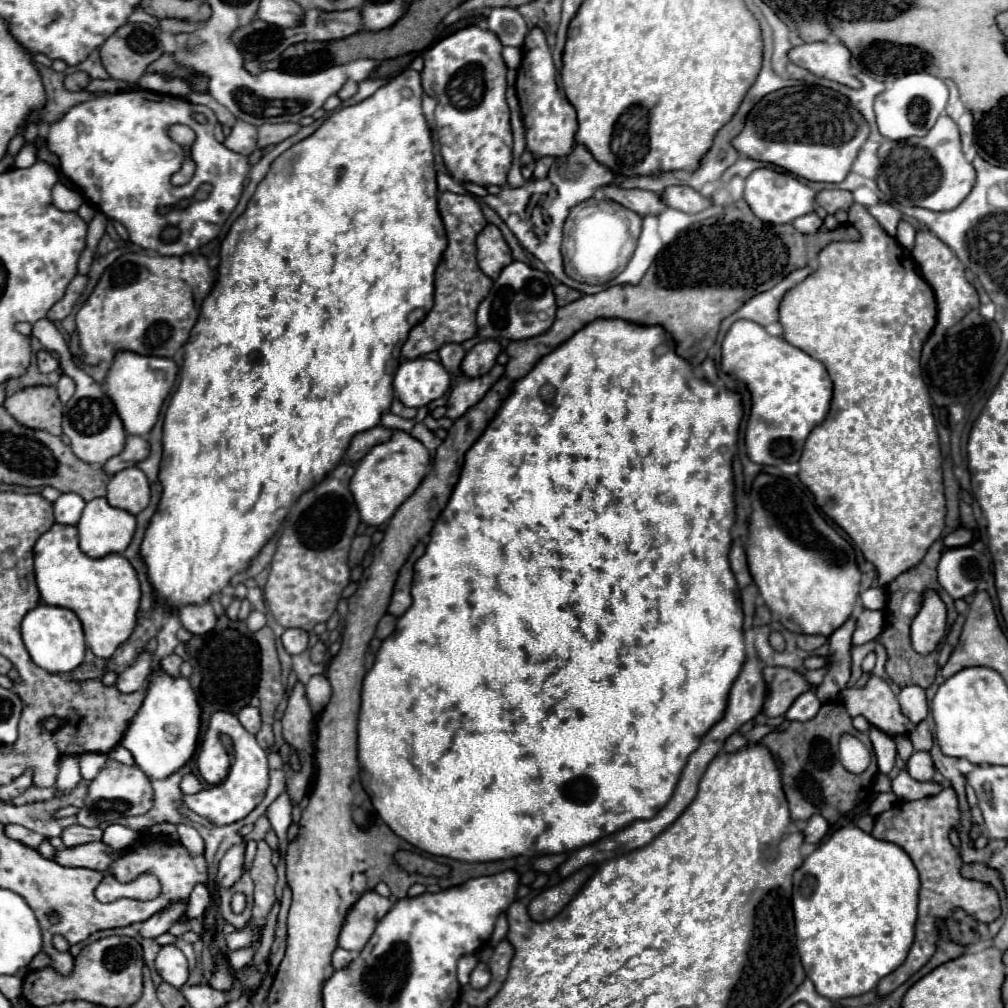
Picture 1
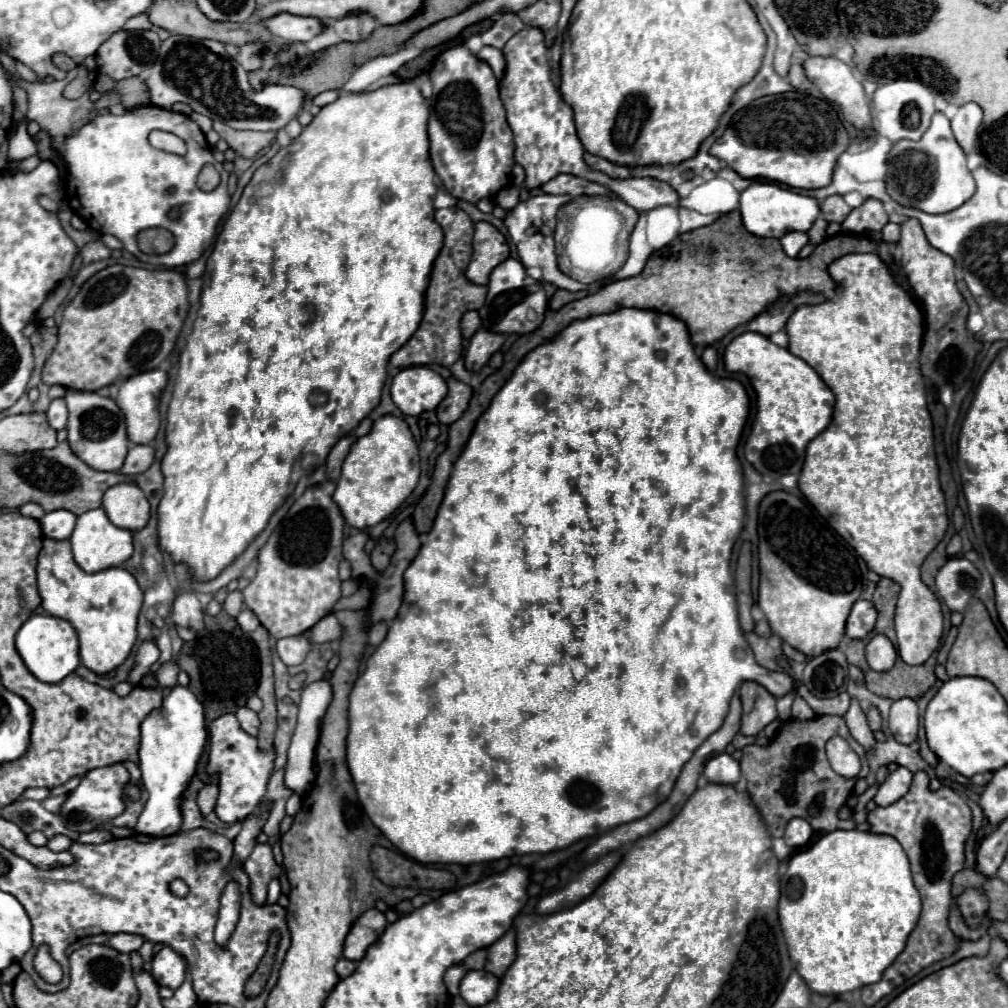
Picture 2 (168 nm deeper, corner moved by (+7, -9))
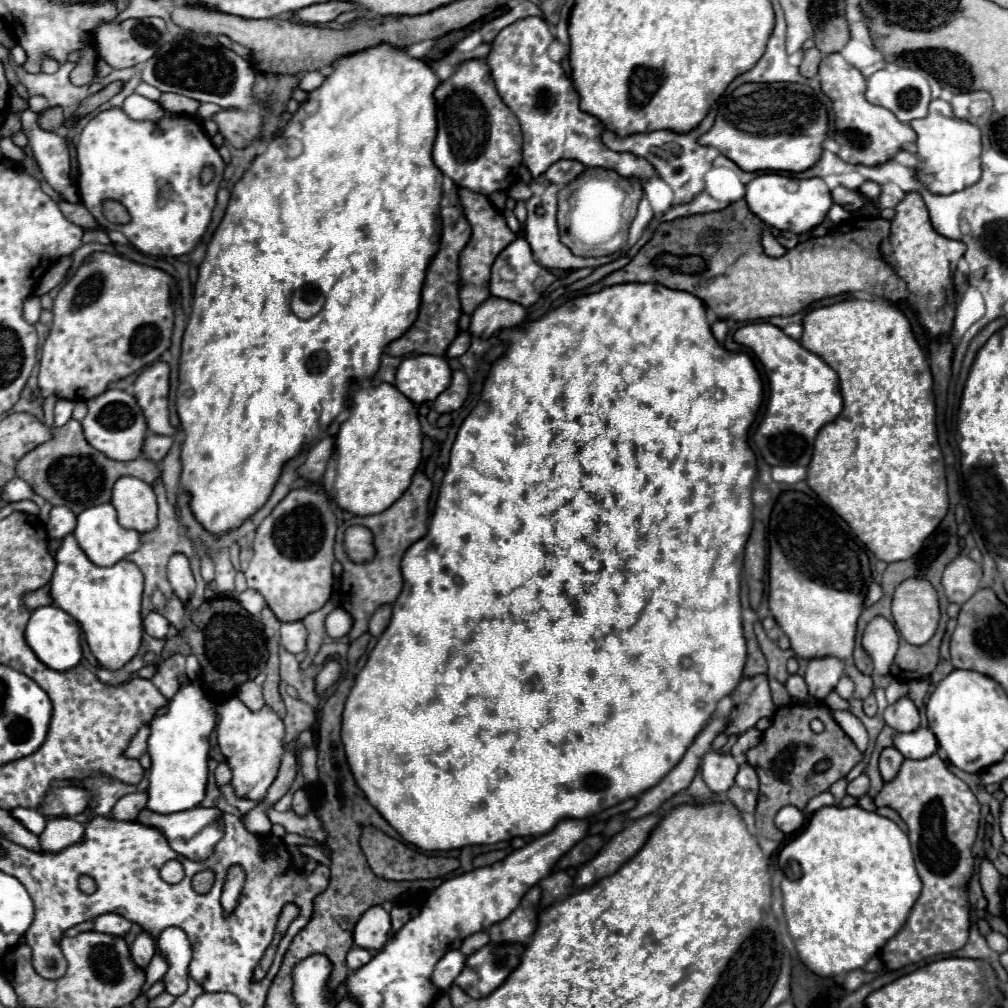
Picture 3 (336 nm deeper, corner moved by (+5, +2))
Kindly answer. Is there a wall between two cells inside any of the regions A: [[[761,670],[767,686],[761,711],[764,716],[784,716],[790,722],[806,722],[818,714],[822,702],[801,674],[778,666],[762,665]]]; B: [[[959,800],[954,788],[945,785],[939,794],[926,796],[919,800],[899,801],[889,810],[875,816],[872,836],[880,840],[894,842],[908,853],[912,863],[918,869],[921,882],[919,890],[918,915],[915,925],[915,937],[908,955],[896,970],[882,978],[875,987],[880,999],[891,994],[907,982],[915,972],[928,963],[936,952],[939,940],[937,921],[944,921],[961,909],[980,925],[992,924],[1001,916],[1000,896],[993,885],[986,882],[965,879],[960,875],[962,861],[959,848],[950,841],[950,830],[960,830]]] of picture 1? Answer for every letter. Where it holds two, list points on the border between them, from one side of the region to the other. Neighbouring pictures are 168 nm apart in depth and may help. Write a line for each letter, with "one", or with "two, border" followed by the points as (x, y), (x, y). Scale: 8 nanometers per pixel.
A: two, border (809, 689), (803, 691), (793, 701), (784, 715)
B: one

